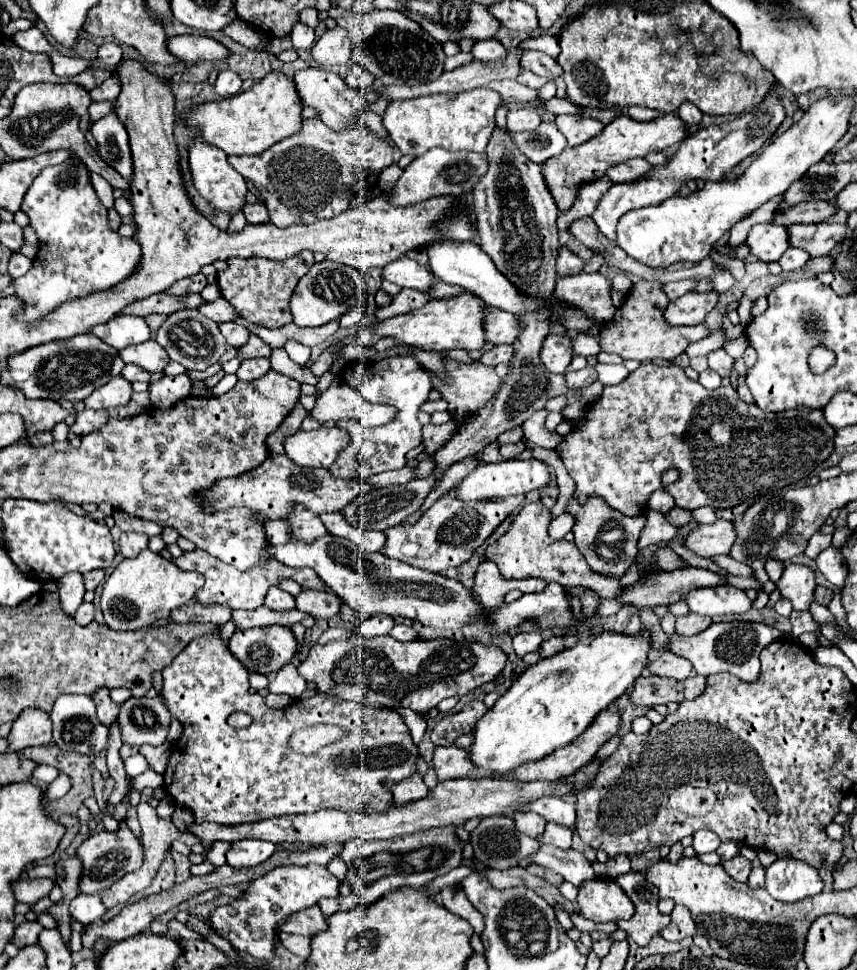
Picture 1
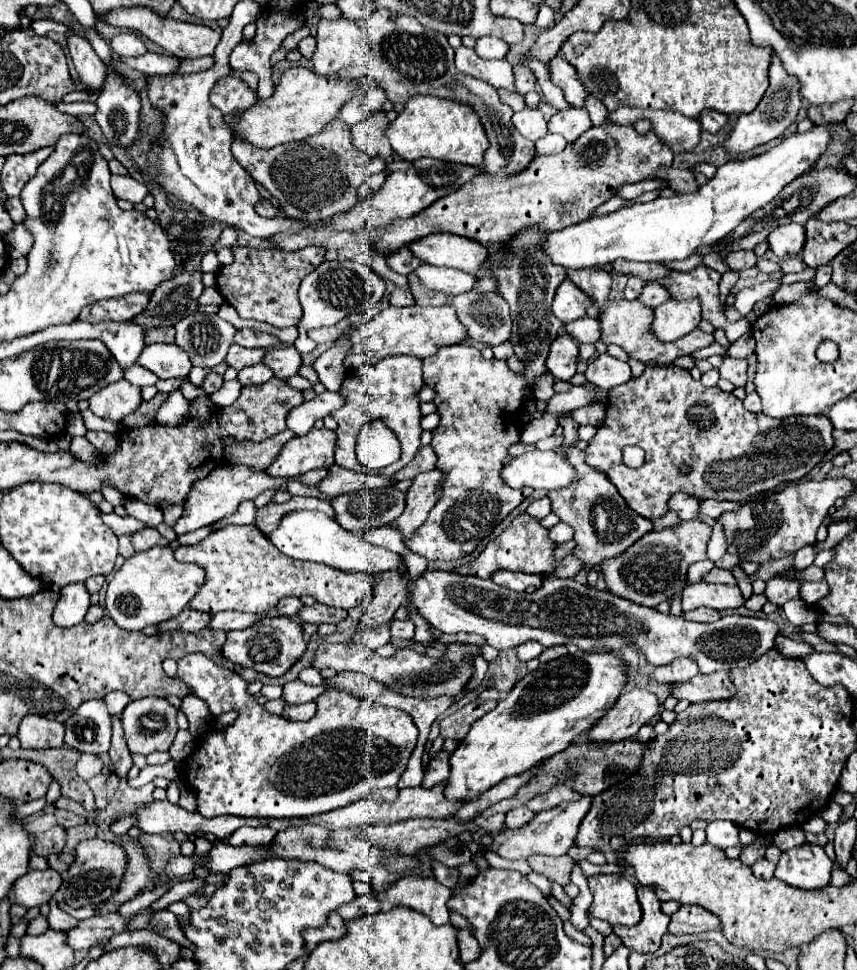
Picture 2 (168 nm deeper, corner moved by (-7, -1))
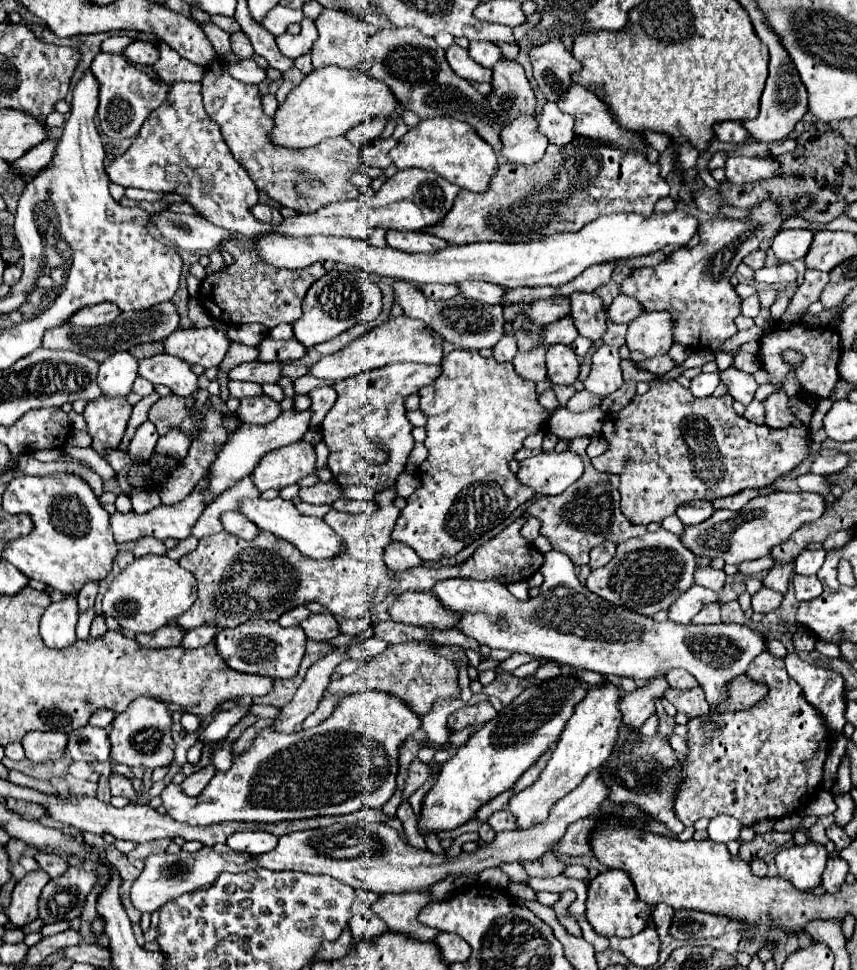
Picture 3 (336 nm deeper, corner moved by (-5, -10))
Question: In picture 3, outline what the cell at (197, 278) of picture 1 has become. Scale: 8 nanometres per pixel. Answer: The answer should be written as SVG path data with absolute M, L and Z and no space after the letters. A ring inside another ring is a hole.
M161 302L157 308L149 308L149 312L121 312L117 320L105 326L95 326L95 328L77 328L71 324L55 326L45 332L41 346L51 348L51 350L71 350L83 356L89 356L97 360L99 364L105 362L109 356L117 352L125 352L131 346L143 344L143 342L163 342L179 324L179 314L175 310L173 302Z

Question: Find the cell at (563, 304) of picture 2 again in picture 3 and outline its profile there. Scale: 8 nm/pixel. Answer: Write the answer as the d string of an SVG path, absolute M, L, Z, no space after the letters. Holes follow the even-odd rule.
M557 296L557 298L547 298L547 300L537 300L533 304L507 304L503 306L503 318L505 326L515 320L515 316L527 316L533 324L549 324L553 320L559 320L561 316L567 316L571 310L571 304L567 298Z

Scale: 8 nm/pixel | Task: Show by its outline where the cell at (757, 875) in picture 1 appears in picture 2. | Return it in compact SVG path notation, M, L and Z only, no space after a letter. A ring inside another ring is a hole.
M761 859L759 863L755 863L753 867L753 875L759 877L759 879L771 879L773 877L773 871L775 871L775 865L769 863L767 859Z

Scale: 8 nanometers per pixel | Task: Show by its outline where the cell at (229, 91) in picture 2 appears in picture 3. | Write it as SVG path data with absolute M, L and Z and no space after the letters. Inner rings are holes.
M215 58L213 64L205 68L201 96L205 112L219 124L229 150L247 170L257 190L301 214L315 212L333 200L351 200L359 196L359 190L349 184L349 176L361 166L359 148L349 144L345 136L323 140L311 148L283 148L273 144L269 135L275 122L261 110L259 88L229 76L225 60Z

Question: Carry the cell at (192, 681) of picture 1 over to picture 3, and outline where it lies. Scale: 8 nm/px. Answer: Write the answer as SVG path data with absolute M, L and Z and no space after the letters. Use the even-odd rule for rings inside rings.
M359 692L345 696L333 714L315 728L297 730L291 734L273 732L263 728L253 746L241 756L233 758L229 772L217 772L213 780L203 788L199 796L187 796L181 790L181 784L167 784L161 792L163 806L167 814L179 822L193 826L211 826L229 820L243 822L281 822L313 816L335 816L351 814L361 806L381 808L395 792L397 776L397 750L401 742L411 736L421 726L421 718L411 710L405 700L387 694L387 692Z

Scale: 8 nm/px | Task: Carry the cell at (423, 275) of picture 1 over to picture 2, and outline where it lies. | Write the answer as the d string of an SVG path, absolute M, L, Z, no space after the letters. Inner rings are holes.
M425 263L415 269L415 275L419 277L423 287L431 291L443 291L445 295L451 295L451 297L471 291L477 281L473 275L467 275L459 269L435 267L435 265L425 265Z

